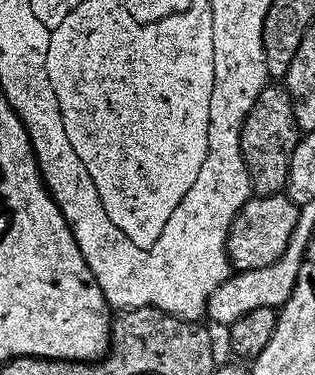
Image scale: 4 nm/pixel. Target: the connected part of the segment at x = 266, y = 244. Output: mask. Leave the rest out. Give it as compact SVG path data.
M285 194L276 196L254 195L239 210L229 228L229 237L225 243L225 251L229 253L229 263L237 272L259 270L263 266L271 266L287 250L287 242L297 225L299 205Z

